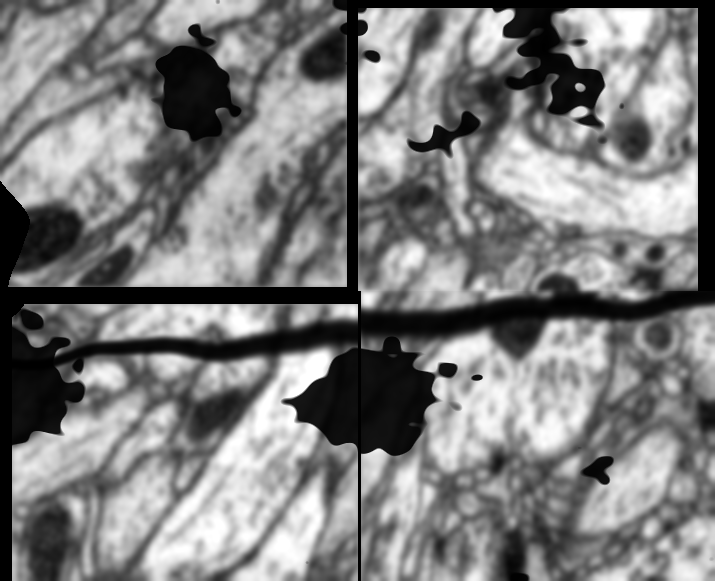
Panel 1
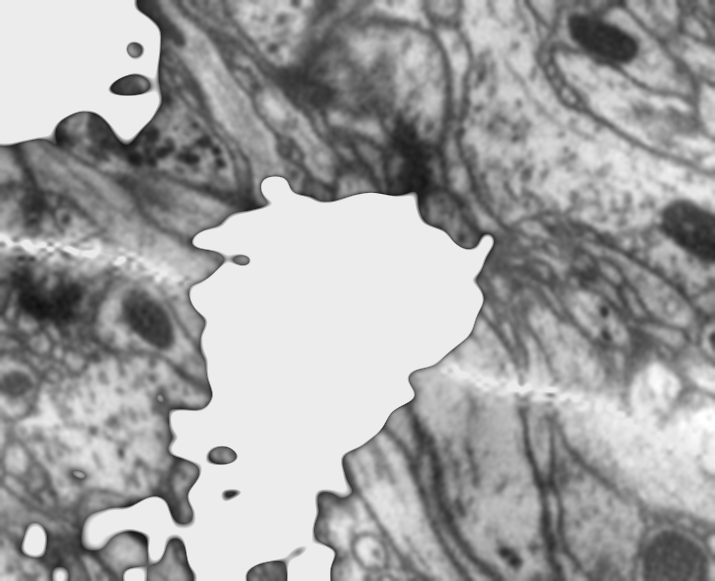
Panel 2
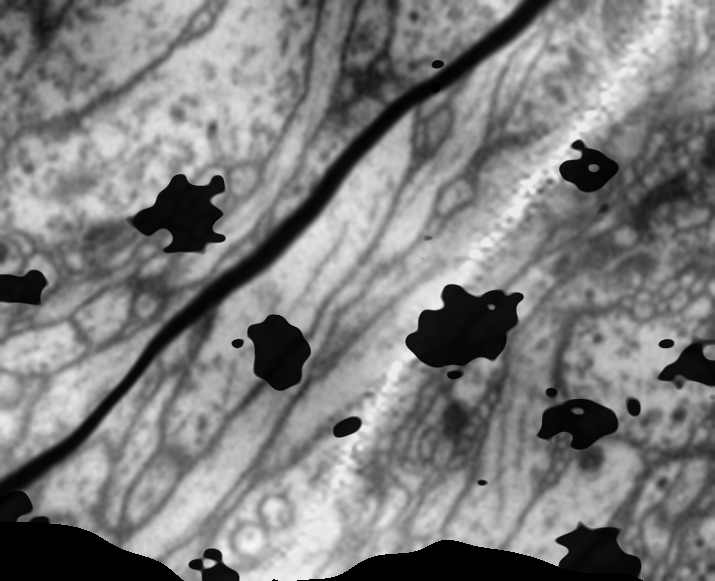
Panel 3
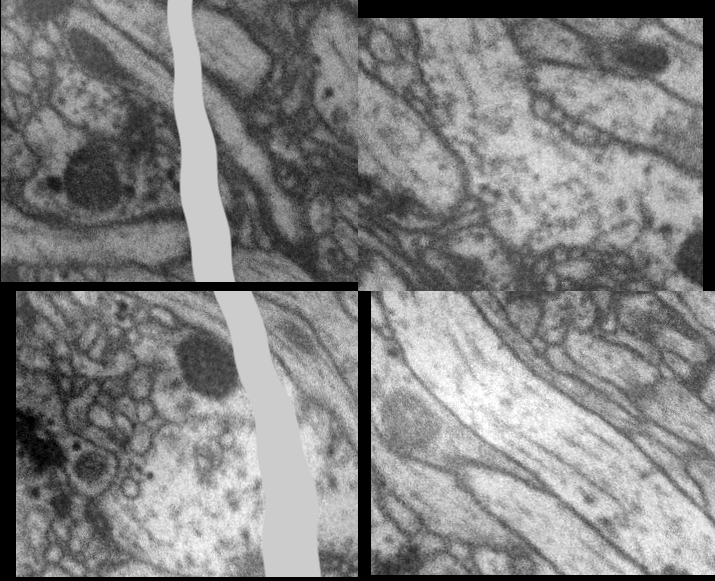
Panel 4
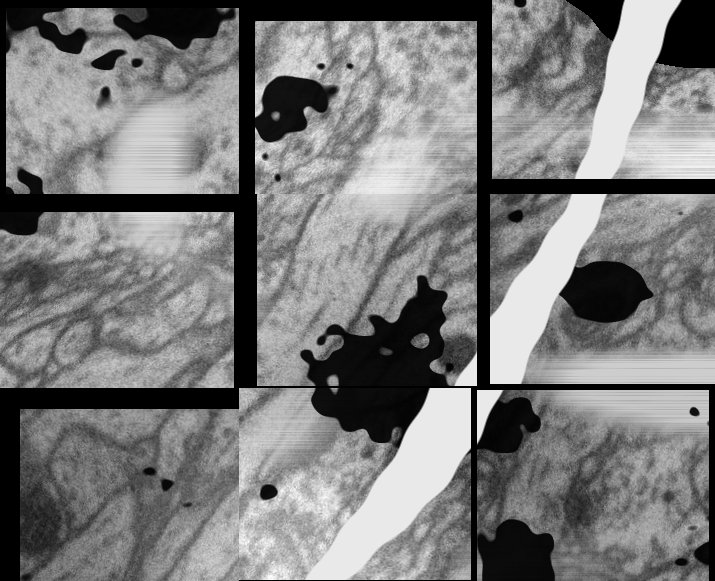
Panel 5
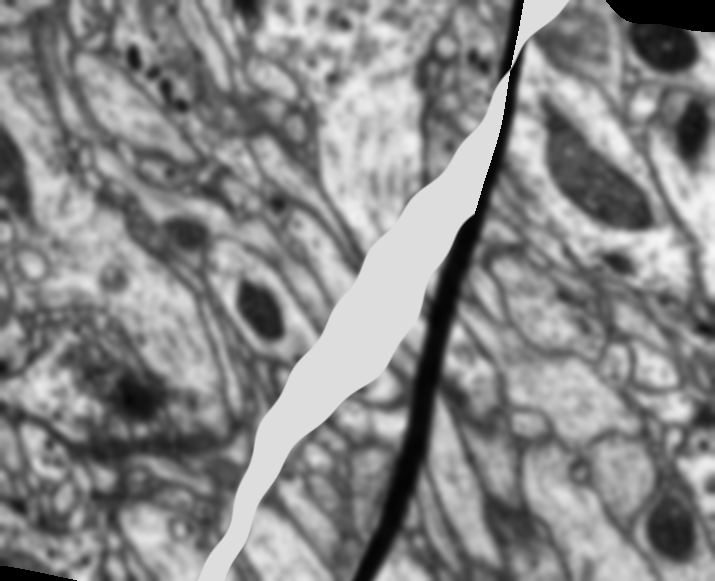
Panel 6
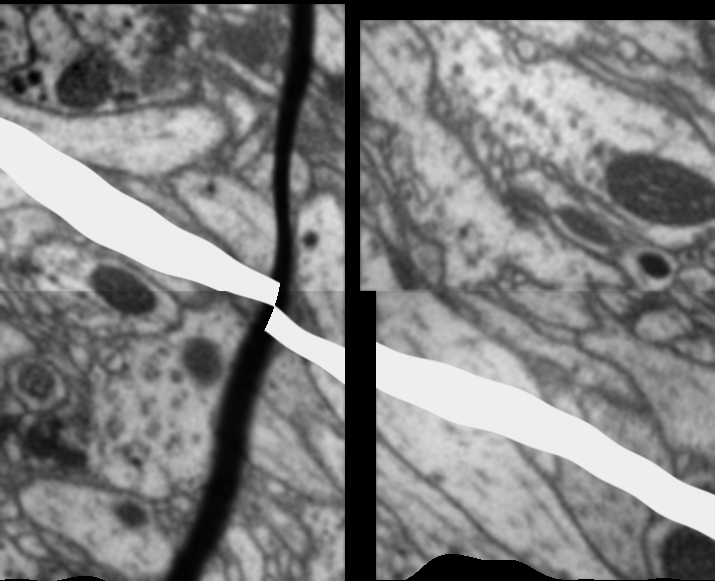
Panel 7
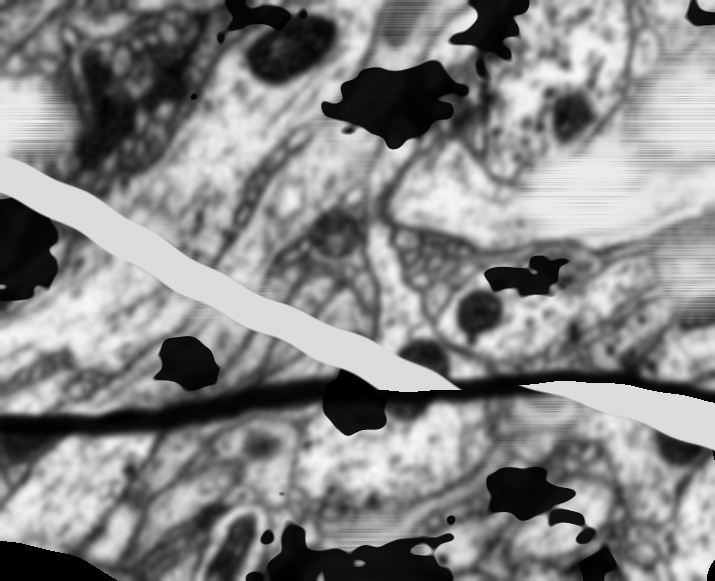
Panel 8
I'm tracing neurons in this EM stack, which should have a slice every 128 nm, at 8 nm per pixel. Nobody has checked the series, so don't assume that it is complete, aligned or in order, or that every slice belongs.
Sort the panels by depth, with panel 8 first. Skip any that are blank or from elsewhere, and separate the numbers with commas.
8, 1, 7, 4, 2, 3, 5, 6

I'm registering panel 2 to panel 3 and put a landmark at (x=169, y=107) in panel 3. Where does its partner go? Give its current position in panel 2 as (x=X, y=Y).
(x=593, y=163)

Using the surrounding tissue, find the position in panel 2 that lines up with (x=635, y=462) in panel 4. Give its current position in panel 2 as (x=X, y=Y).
(x=516, y=467)

